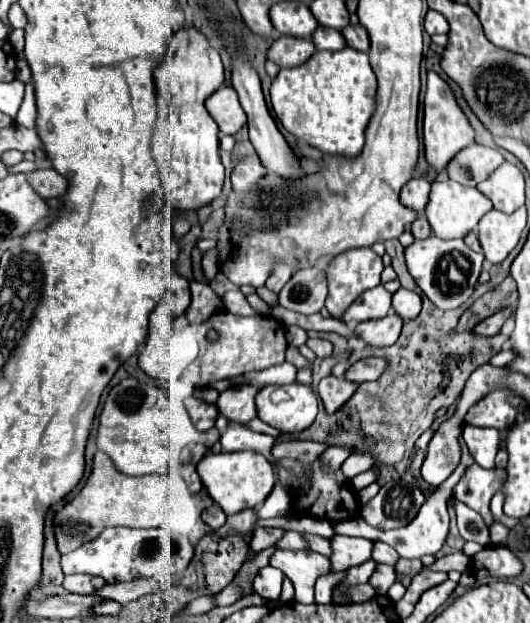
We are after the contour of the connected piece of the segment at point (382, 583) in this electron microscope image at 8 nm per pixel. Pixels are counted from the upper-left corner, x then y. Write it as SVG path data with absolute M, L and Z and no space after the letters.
M378 563L376 571L374 571L372 577L370 577L370 585L376 589L378 595L386 595L388 589L390 589L390 585L392 585L394 581L396 581L396 577L394 577L394 567L392 567L392 565L382 565L382 563Z

